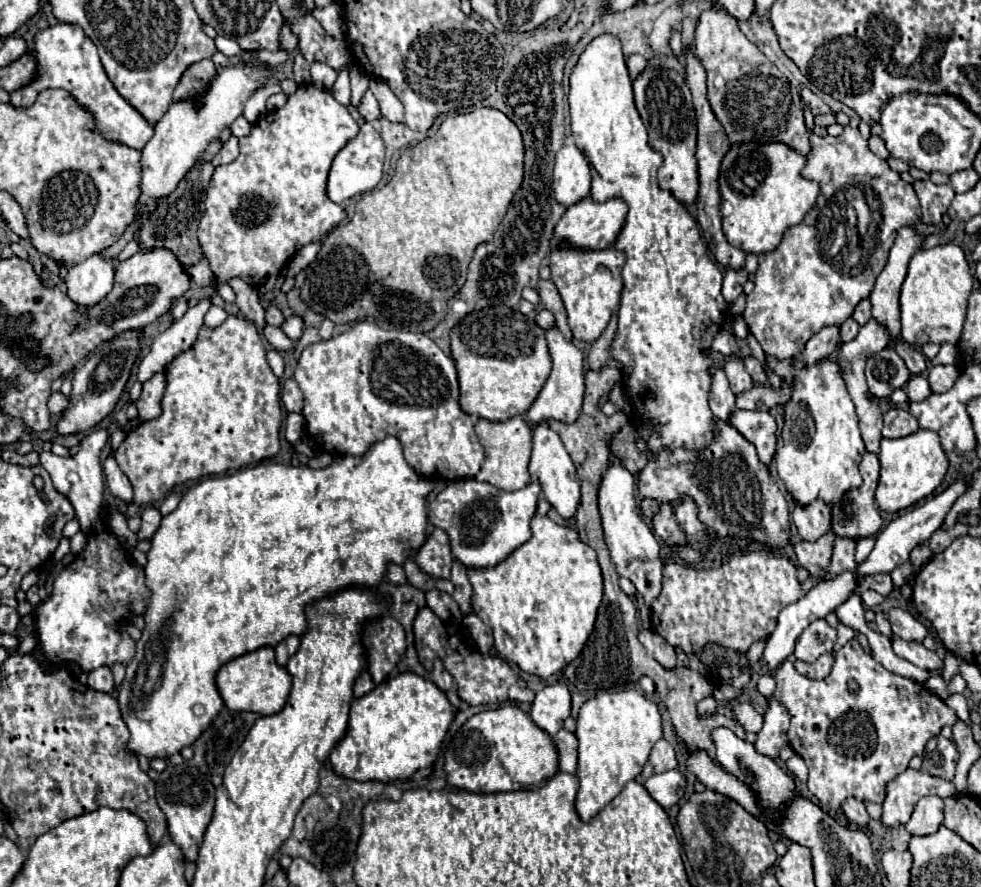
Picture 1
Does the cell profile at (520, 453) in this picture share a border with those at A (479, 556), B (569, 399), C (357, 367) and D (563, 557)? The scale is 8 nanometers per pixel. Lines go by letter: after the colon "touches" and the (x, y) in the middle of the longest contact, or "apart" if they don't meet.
A: touches (499, 488)
B: touches (527, 421)
C: touches (481, 445)
D: apart

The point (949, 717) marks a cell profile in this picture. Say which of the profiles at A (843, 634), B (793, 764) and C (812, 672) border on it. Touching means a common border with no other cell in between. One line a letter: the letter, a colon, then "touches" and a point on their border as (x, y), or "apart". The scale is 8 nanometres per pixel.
A: touches (858, 643)
B: touches (805, 763)
C: touches (810, 677)

